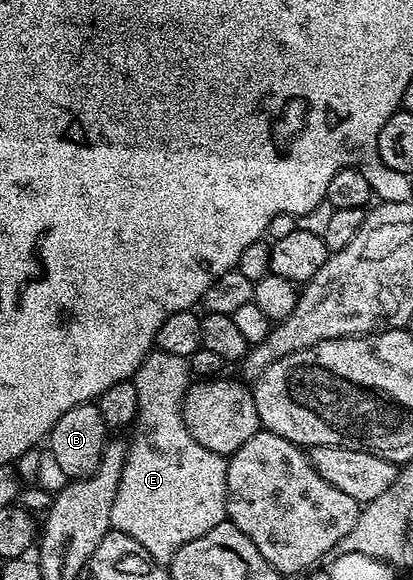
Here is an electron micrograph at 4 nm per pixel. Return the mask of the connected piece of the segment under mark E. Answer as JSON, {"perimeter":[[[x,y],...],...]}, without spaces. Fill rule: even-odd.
{"perimeter":[[[155,348],[147,353],[142,360],[140,366],[134,373],[132,378],[136,387],[136,395],[138,396],[138,416],[136,418],[136,429],[140,432],[135,435],[134,442],[129,442],[126,450],[126,462],[124,469],[120,475],[120,487],[116,491],[116,499],[112,503],[112,519],[111,526],[117,532],[128,535],[132,539],[136,539],[136,543],[140,543],[140,547],[144,547],[152,560],[159,563],[168,563],[176,555],[176,551],[180,551],[180,547],[184,547],[184,543],[188,543],[192,539],[196,539],[200,535],[204,535],[208,531],[212,531],[212,527],[216,527],[221,521],[227,520],[226,515],[226,463],[227,458],[216,451],[208,451],[200,443],[196,443],[196,439],[192,439],[192,435],[188,431],[188,427],[182,421],[182,396],[186,394],[187,389],[192,384],[192,374],[190,371],[189,360],[180,355],[168,355],[168,351],[160,351]]]}

